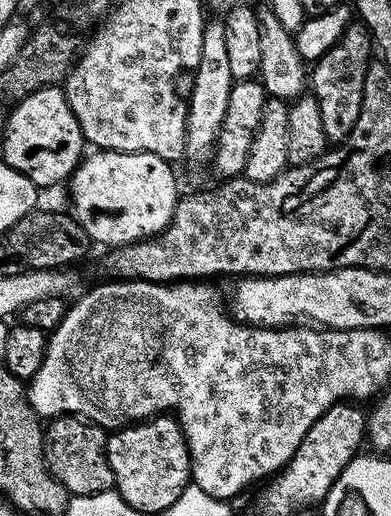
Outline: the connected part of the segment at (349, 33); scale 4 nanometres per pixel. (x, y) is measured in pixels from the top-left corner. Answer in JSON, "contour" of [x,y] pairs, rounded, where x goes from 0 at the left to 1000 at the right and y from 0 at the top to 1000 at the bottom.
{"contour":[[[895,47],[859,87],[798,128],[790,161],[795,180],[821,209],[821,238],[839,275],[870,277],[887,269],[913,227],[921,225],[939,130],[954,114],[954,89],[934,52]]]}

